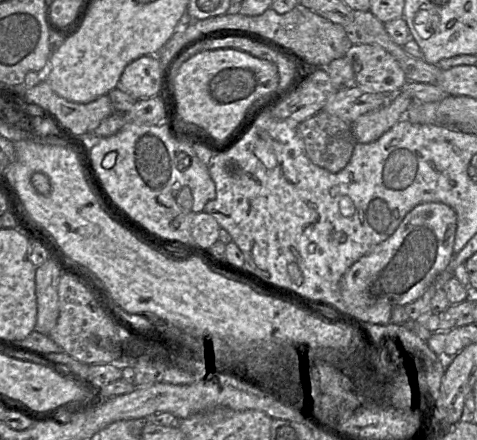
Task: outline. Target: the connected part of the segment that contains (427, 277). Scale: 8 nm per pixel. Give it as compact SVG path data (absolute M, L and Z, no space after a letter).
M440 202L415 206L396 231L354 262L340 280L340 293L349 305L378 303L405 306L422 296L427 287L447 268L453 257L457 228L456 212Z

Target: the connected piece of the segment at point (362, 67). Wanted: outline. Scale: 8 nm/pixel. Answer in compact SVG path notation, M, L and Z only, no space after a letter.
M352 44L346 58L355 73L356 85L366 92L396 94L406 83L397 60L376 44Z

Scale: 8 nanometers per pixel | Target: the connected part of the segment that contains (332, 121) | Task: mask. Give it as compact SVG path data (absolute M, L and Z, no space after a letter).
M324 110L301 122L296 132L309 159L332 173L348 164L356 144L352 123Z

